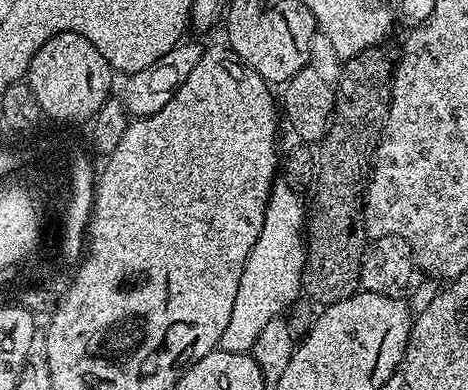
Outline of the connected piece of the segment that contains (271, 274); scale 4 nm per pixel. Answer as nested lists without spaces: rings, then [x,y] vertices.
[[[277,182],[273,183],[271,196],[268,199],[272,203],[272,205],[270,205],[272,211],[266,213],[266,218],[263,222],[262,231],[259,234],[258,241],[255,242],[254,249],[251,250],[250,256],[247,257],[246,265],[243,266],[242,279],[239,281],[238,295],[235,298],[234,313],[230,315],[229,324],[226,325],[225,332],[223,332],[222,337],[219,338],[219,350],[221,351],[249,352],[265,325],[272,319],[279,318],[284,313],[282,311],[288,308],[293,302],[297,302],[297,299],[299,298],[297,294],[298,273],[300,273],[300,263],[302,263],[302,249],[300,249],[300,239],[298,239],[298,227],[300,227],[300,203],[298,203],[298,199],[296,199],[292,193],[288,193],[288,189],[286,189],[282,183]]]

